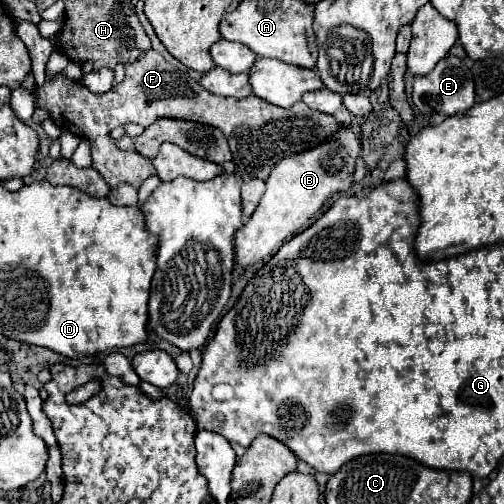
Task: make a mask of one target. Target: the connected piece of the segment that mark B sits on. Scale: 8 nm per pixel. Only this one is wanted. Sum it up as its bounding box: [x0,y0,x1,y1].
[235,127,361,269]

